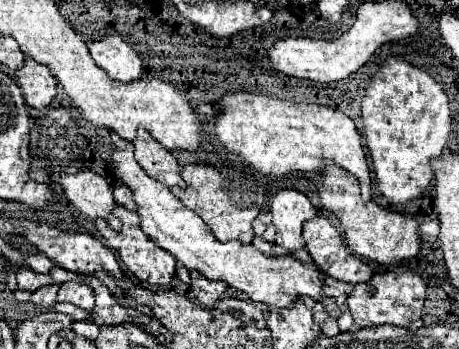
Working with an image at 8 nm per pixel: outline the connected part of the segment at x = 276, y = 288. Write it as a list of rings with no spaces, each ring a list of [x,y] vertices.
[[[133,144],[127,149],[114,148],[111,155],[112,164],[115,165],[117,177],[123,179],[127,187],[135,193],[137,213],[141,217],[143,231],[147,237],[151,237],[159,247],[167,249],[177,261],[181,261],[189,271],[199,271],[207,279],[225,281],[227,285],[243,291],[249,295],[249,299],[267,303],[273,307],[287,307],[293,305],[295,297],[309,295],[315,301],[321,301],[327,305],[327,311],[333,317],[339,317],[341,311],[335,305],[335,301],[327,299],[321,291],[325,275],[311,263],[301,263],[293,257],[265,257],[261,251],[257,251],[253,245],[243,245],[241,241],[219,241],[211,233],[211,229],[203,223],[203,219],[187,209],[169,187],[161,185],[157,179],[149,177],[134,158]]]

